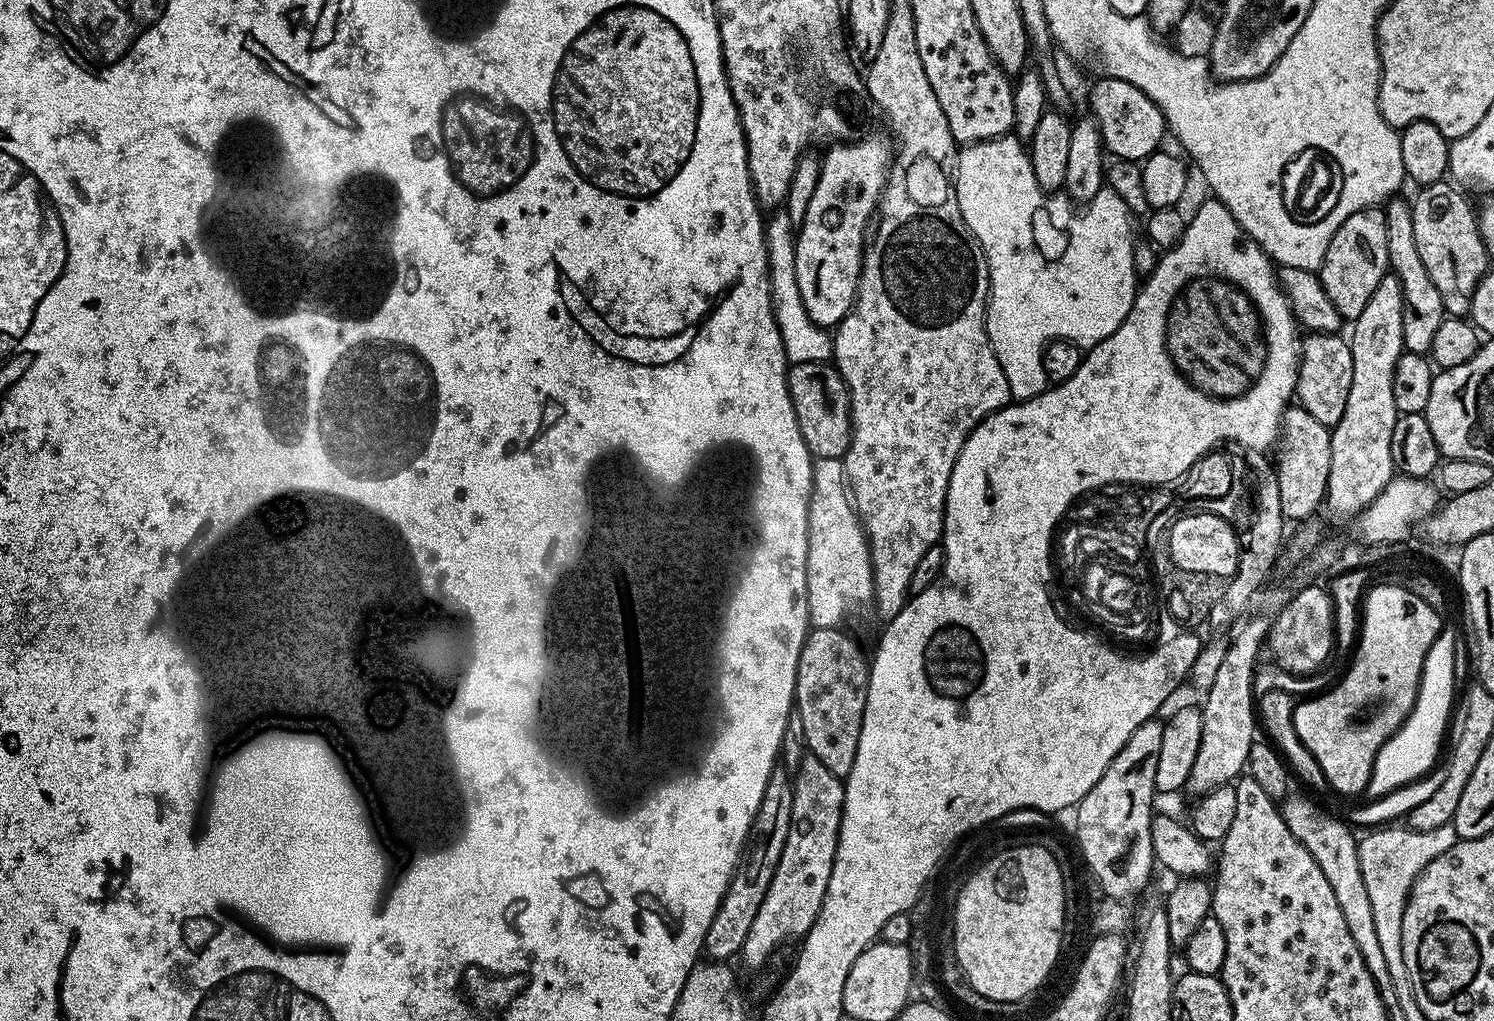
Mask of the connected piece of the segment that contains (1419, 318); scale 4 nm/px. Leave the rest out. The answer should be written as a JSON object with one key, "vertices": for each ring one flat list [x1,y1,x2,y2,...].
{"vertices":[[1392,198,1383,209,1386,224,1386,250,1388,251,1388,267,1391,275,1398,278,1404,295,1404,317,1402,318,1402,338,1404,347,1410,352,1427,353,1434,342,1434,334,1438,326,1446,319,1442,294,1438,294,1438,286,1430,278,1426,266,1422,266,1422,258,1418,254,1418,245,1414,242,1414,222,1412,206,1406,199]]}

